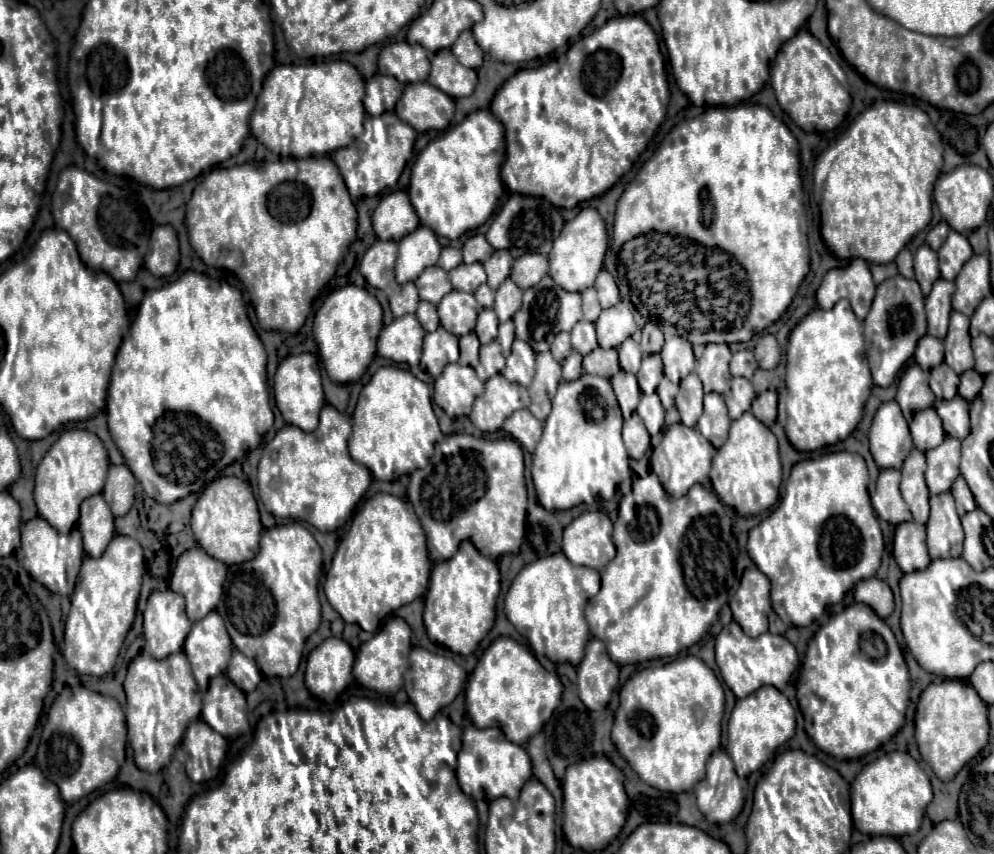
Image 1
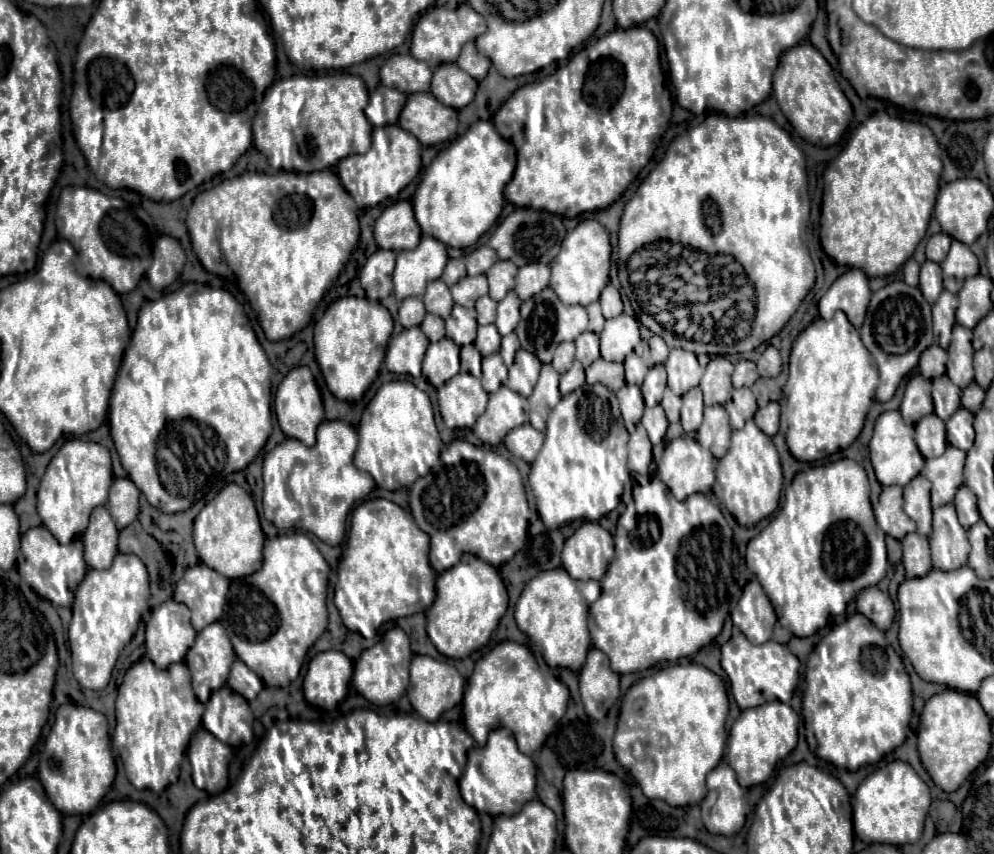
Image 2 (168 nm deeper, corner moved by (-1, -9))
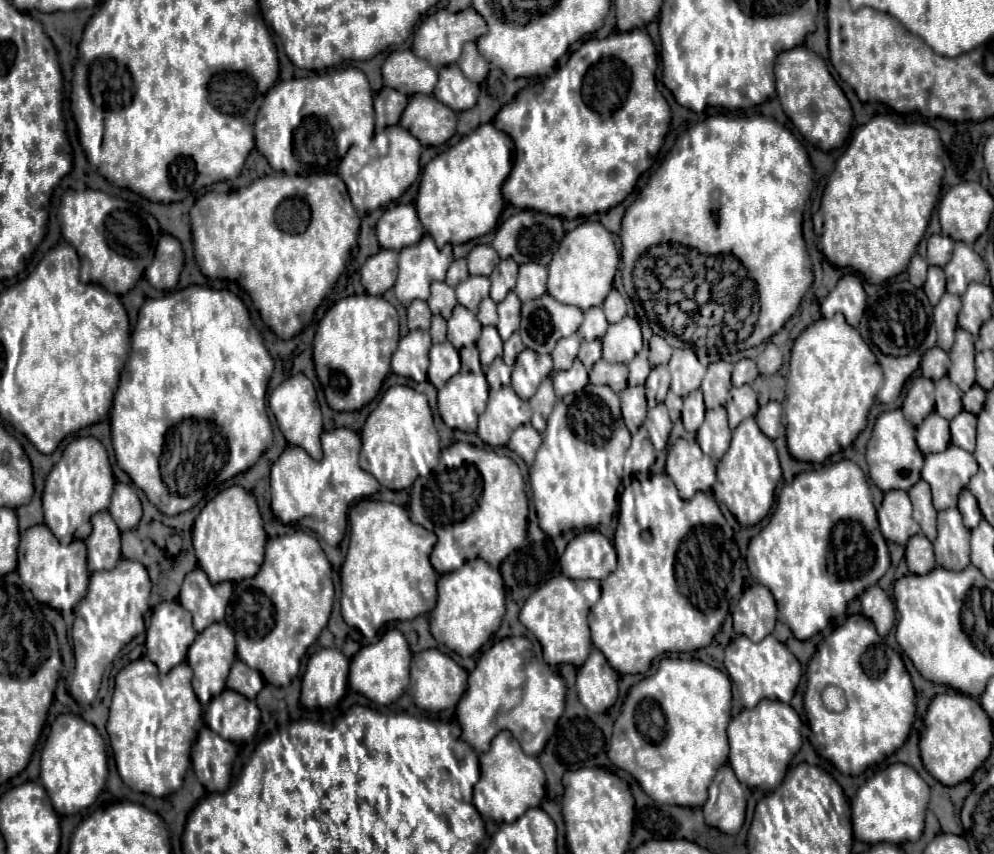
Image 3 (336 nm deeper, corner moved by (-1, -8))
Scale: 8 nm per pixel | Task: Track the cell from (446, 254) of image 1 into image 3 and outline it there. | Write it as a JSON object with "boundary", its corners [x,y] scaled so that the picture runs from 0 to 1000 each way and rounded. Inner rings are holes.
{"boundary":[[[464,302],[464,304],[456,304],[456,309],[452,311],[450,316],[450,326],[448,326],[448,333],[452,335],[460,335],[464,328],[468,328],[472,323],[470,319],[470,304]]]}

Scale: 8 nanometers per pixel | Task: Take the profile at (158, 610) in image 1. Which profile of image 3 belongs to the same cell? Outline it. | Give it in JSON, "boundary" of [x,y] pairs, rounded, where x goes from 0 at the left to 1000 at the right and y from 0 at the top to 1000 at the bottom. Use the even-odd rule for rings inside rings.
{"boundary":[[[162,705],[152,721],[148,735],[148,770],[168,789],[174,780],[186,773],[190,754],[194,754],[198,740],[192,731],[190,717],[178,705]]]}

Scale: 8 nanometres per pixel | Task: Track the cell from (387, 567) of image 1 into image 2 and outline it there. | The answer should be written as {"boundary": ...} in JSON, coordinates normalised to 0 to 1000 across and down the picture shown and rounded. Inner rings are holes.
{"boundary":[[[373,584],[359,591],[353,601],[353,619],[349,631],[349,643],[343,652],[341,678],[337,685],[337,711],[343,718],[343,725],[351,739],[363,741],[367,748],[373,748],[389,727],[418,720],[428,715],[438,704],[438,676],[440,671],[432,662],[432,626],[420,617],[409,598],[389,584]]]}

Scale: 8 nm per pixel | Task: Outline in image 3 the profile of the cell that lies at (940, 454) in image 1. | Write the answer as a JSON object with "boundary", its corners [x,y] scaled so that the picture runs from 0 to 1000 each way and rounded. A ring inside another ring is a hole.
{"boundary":[[[955,522],[947,532],[931,534],[927,557],[937,569],[941,597],[963,593],[965,576],[973,569],[975,560],[981,553],[983,553],[981,536],[963,522]]]}

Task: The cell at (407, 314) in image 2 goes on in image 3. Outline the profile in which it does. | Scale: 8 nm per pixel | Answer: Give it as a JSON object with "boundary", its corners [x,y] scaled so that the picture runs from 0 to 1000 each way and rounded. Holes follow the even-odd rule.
{"boundary":[[[415,351],[409,358],[409,382],[411,382],[411,386],[420,386],[420,384],[430,386],[432,377],[434,377],[434,365],[432,365],[430,354],[428,351]]]}

